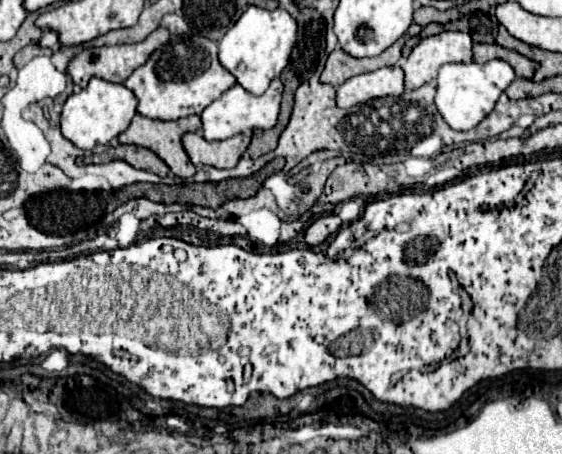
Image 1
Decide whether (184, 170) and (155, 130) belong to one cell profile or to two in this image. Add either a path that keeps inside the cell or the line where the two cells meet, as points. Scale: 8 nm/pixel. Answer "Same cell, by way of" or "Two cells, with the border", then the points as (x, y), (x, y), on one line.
Same cell, by way of (169, 149)

